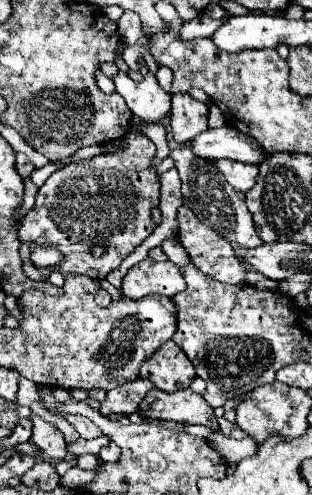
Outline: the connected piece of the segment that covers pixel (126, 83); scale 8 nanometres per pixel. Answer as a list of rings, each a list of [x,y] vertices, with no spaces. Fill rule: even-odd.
[[[153,63],[141,83],[135,83],[123,71],[113,79],[115,89],[125,99],[127,107],[145,123],[163,123],[171,113],[171,95],[157,83],[155,69],[157,65]]]

